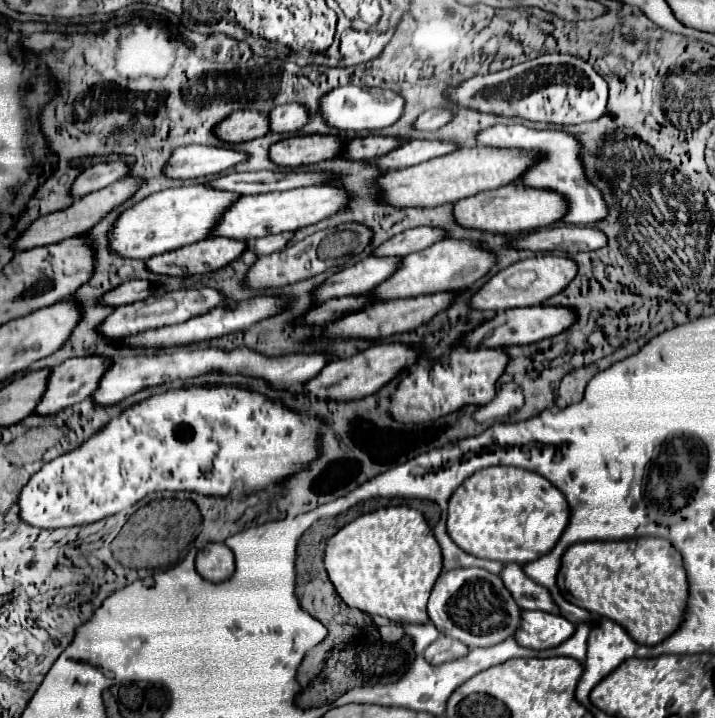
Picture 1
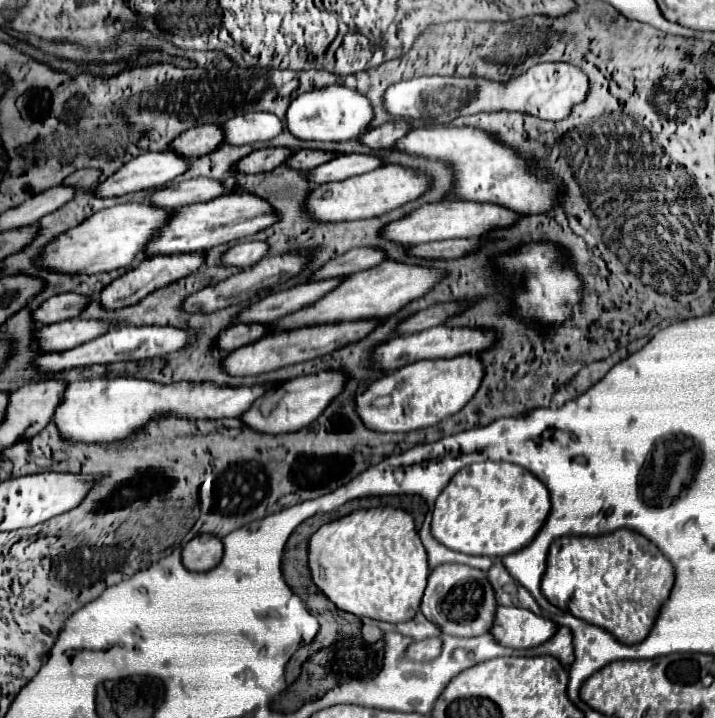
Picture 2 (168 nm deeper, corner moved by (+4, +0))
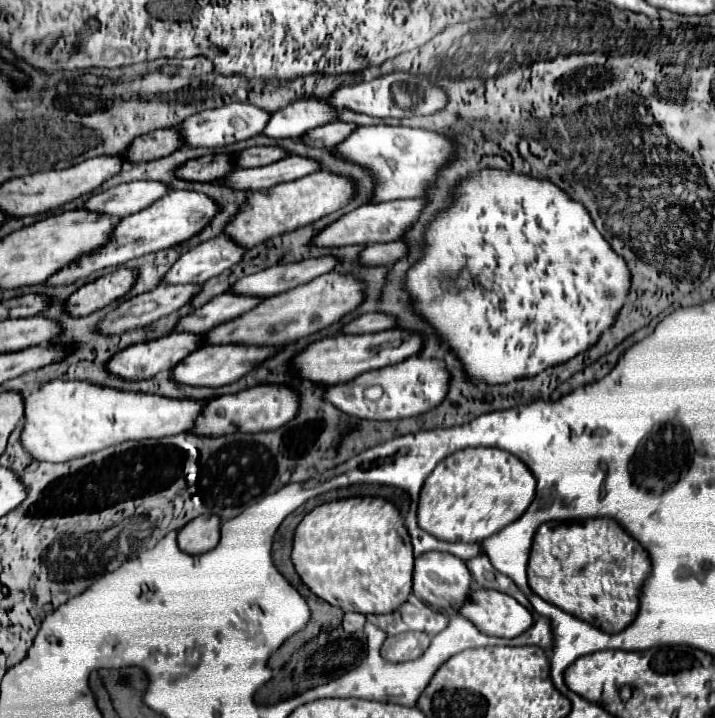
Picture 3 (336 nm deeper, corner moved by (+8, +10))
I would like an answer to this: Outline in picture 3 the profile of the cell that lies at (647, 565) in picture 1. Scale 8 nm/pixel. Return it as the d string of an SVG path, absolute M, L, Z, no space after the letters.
M613 518L547 522L533 538L527 574L537 596L603 632L615 634L625 630L639 612L641 586L651 574L651 558L647 548Z

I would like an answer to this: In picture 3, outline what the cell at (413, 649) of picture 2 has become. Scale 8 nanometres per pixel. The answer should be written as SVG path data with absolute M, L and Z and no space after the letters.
M403 632L397 636L387 636L381 646L381 656L389 662L413 660L427 650L429 642L431 638L425 636L425 632Z

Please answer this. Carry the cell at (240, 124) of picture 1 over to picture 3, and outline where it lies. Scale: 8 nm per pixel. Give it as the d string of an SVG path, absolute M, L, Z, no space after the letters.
M165 128L133 140L131 148L127 150L127 156L131 162L149 162L169 156L183 146L185 140L181 140L181 132L177 132L177 128Z

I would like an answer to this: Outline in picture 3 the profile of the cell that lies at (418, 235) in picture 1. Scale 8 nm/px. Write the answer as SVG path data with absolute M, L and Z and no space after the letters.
M319 256L319 258L301 260L295 264L271 266L267 270L261 270L257 274L237 280L233 286L233 292L269 298L269 296L281 294L285 290L297 288L321 274L327 274L327 272L335 270L337 264L339 264L337 256Z

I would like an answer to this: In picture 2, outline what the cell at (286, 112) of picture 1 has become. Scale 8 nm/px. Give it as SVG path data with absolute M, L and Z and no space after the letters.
M247 112L221 124L221 130L225 144L243 146L253 142L273 140L283 130L283 122L275 114Z

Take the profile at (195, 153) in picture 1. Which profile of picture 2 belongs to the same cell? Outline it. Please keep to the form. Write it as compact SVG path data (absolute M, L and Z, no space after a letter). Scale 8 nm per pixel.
M171 150L167 152L145 152L129 162L125 162L113 176L93 188L97 198L115 198L129 192L139 192L147 188L159 188L169 180L183 174L189 160L181 160Z

